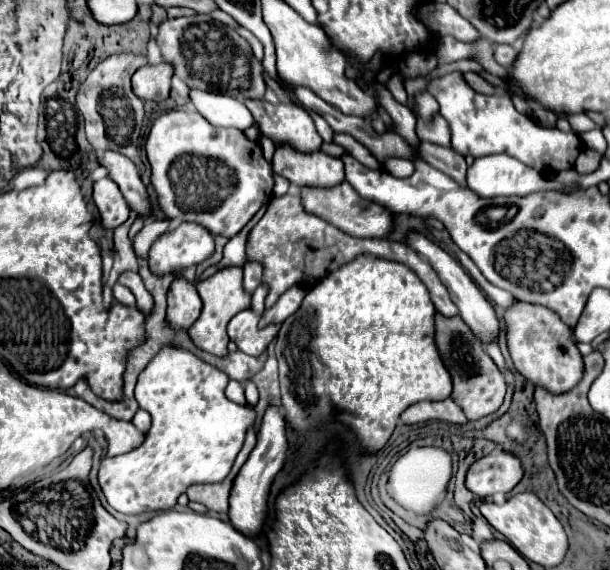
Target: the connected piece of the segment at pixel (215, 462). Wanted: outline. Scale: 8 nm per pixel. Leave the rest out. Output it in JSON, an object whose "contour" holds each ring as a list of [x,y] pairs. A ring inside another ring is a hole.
{"contour":[[[162,349],[140,373],[136,385],[136,399],[140,409],[152,415],[152,427],[146,435],[142,447],[118,455],[104,457],[98,481],[106,495],[106,501],[120,513],[138,515],[144,511],[166,511],[176,505],[176,499],[194,483],[220,483],[230,473],[236,455],[240,453],[246,431],[256,423],[256,411],[236,405],[226,399],[224,389],[228,385],[228,375],[200,361],[196,355],[182,349]]]}

